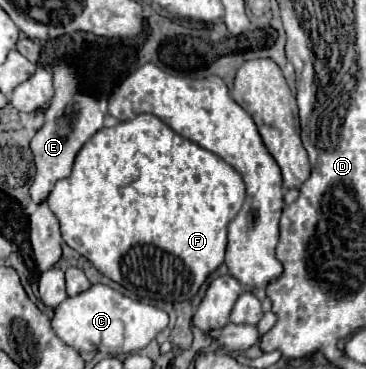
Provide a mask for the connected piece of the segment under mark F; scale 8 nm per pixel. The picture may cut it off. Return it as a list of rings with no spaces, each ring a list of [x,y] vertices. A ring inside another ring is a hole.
[[[139,114],[137,118],[129,120],[129,122],[119,122],[113,128],[103,128],[99,130],[77,154],[75,164],[73,164],[73,172],[69,178],[59,180],[55,184],[55,188],[51,190],[51,196],[47,198],[51,212],[57,216],[59,226],[61,226],[61,236],[65,240],[65,244],[69,248],[73,248],[75,252],[79,252],[81,256],[85,256],[89,262],[95,264],[95,268],[105,274],[107,278],[111,278],[113,282],[125,286],[129,292],[141,296],[141,298],[151,298],[151,300],[169,300],[169,290],[171,290],[171,302],[175,300],[191,300],[197,290],[201,288],[201,284],[207,280],[207,276],[211,272],[217,270],[217,266],[223,262],[225,256],[225,244],[227,244],[227,224],[233,220],[233,216],[239,212],[241,204],[245,200],[245,184],[241,180],[241,176],[217,154],[201,148],[199,144],[179,136],[177,132],[173,132],[165,122],[161,122],[157,116],[153,114]]]

